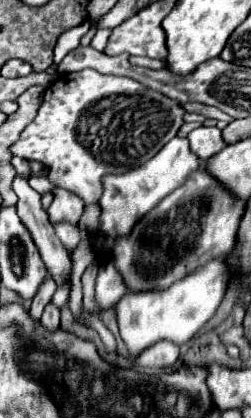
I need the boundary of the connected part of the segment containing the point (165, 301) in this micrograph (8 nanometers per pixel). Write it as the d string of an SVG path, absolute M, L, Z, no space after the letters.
M215 259L203 267L199 267L191 277L177 281L167 289L153 289L143 293L127 293L117 303L117 323L121 339L131 355L139 355L143 349L155 345L155 341L167 339L177 345L189 341L217 311L229 275L225 271L223 259Z

